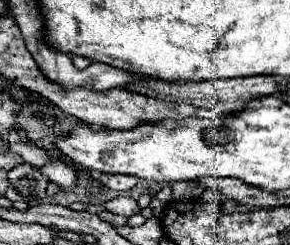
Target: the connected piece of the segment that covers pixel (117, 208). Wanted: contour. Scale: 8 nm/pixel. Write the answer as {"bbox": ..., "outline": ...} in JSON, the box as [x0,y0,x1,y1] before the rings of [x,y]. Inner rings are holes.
{"bbox":[104,196,140,218],"outline":[[[118,196],[118,198],[110,200],[110,202],[106,202],[104,206],[106,206],[106,210],[110,210],[112,214],[122,214],[122,216],[126,216],[126,218],[130,218],[132,214],[138,214],[138,212],[140,212],[138,202],[136,202],[134,198],[130,198],[130,196]]]}

